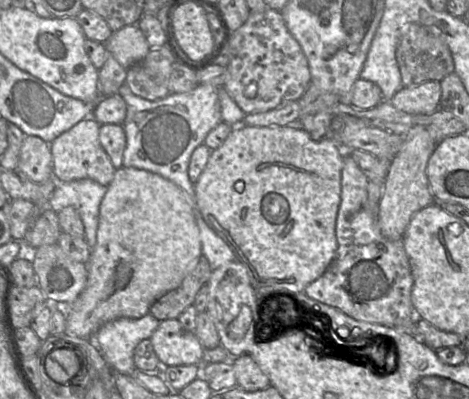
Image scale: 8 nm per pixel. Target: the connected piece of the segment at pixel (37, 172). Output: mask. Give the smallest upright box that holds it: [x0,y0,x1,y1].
[17,136,53,183]

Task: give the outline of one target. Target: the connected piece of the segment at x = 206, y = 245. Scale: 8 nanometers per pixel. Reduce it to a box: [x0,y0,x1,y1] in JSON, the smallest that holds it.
[195,204,237,270]

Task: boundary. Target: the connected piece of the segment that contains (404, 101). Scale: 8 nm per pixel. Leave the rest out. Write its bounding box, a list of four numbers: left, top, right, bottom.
[389,81,440,114]

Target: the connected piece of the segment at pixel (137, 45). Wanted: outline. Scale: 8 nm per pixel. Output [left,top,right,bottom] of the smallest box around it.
[104,25,151,69]

